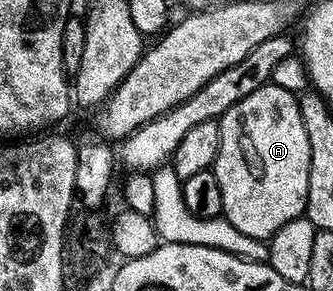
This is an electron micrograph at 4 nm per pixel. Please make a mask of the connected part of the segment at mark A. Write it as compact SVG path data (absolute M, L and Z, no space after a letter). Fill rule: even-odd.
M270 83L262 85L257 91L245 95L229 111L218 118L219 150L213 166L217 184L221 189L222 216L241 235L266 242L285 223L304 216L307 212L309 195L309 135L305 135L305 123L301 119L299 97Z

